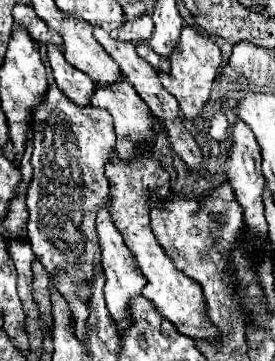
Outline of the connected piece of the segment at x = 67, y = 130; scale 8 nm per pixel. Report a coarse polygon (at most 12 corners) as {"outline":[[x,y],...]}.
{"outline":[[34,110],[28,240],[86,334],[106,110]]}

